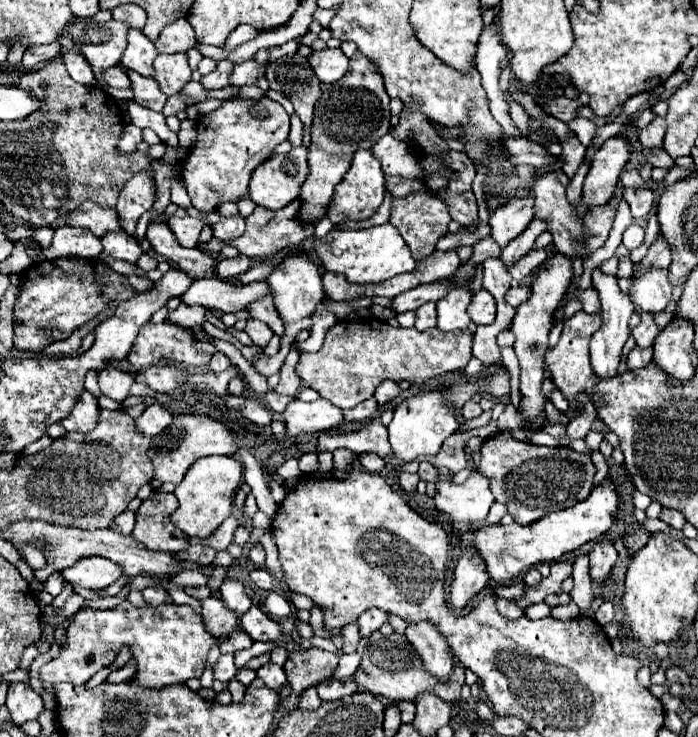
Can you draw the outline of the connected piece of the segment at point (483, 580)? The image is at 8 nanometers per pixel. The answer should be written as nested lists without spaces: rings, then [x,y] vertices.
[[[472,549],[472,553],[462,551],[462,557],[454,569],[454,581],[450,587],[450,601],[454,611],[462,611],[464,605],[478,595],[486,585],[490,583],[490,577],[486,575],[486,563],[480,559],[480,555]]]

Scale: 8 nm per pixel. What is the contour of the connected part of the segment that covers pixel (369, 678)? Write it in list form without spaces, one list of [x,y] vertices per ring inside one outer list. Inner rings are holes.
[[[376,631],[370,637],[368,647],[364,651],[364,663],[360,665],[360,669],[356,671],[356,675],[352,679],[360,687],[364,687],[364,691],[376,695],[378,699],[416,703],[416,697],[420,697],[422,693],[434,693],[442,701],[456,705],[460,699],[460,689],[464,685],[464,667],[457,664],[454,671],[450,673],[450,681],[442,683],[434,675],[430,675],[422,669],[422,659],[414,653],[414,647],[410,645],[410,641],[406,641],[404,635],[392,633],[390,637],[384,637],[380,631]]]

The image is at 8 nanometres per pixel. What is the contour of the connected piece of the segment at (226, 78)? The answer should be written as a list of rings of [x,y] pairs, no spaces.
[[[218,61],[218,67],[210,73],[210,75],[206,75],[206,77],[202,77],[202,85],[206,87],[206,89],[222,89],[222,87],[228,87],[230,85],[230,73],[234,71],[234,63],[232,61]]]

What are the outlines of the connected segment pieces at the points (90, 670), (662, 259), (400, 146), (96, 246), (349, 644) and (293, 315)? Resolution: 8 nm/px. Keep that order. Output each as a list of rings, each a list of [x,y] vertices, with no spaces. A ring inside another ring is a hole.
[[[124,601],[110,611],[80,609],[74,621],[66,629],[68,643],[60,649],[60,655],[42,665],[40,677],[44,683],[74,683],[84,685],[96,671],[114,663],[122,645],[130,645],[132,657],[138,663],[134,679],[146,689],[162,689],[174,683],[186,683],[192,677],[200,677],[206,667],[206,657],[214,637],[204,629],[202,617],[188,605],[158,605],[138,609],[130,601]]]
[[[662,235],[656,237],[656,241],[650,245],[646,257],[636,265],[640,271],[648,269],[648,267],[658,267],[658,269],[666,269],[670,267],[670,245],[666,245],[666,241],[662,241]]]
[[[390,133],[382,136],[372,147],[375,157],[381,162],[386,175],[398,175],[404,179],[422,179],[424,169],[420,165],[420,157],[410,151],[410,147],[402,141],[396,141]]]
[[[60,227],[54,233],[54,239],[50,247],[42,249],[46,259],[60,259],[60,257],[82,257],[92,259],[104,253],[102,243],[92,233],[86,233],[86,229],[74,229],[74,227]]]
[[[350,623],[346,627],[342,627],[342,639],[344,639],[344,647],[342,651],[344,653],[354,653],[356,647],[358,647],[358,641],[360,641],[360,633],[358,633],[358,623]]]
[[[296,253],[296,255],[288,255],[278,267],[274,267],[274,271],[268,277],[268,283],[274,291],[274,303],[276,309],[280,313],[280,317],[290,323],[290,321],[298,321],[302,317],[308,317],[316,311],[316,305],[324,299],[324,287],[322,287],[322,271],[308,261],[306,253]]]

